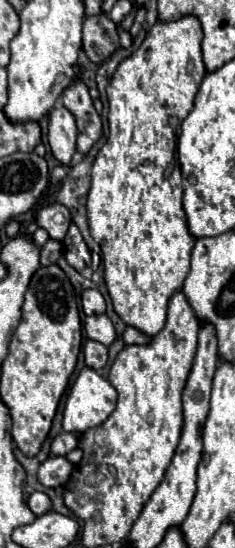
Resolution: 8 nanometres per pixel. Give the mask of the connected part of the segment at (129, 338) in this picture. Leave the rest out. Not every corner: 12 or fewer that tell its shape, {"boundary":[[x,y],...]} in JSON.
{"boundary":[[126,327],[122,333],[124,343],[148,343],[144,333]]}

